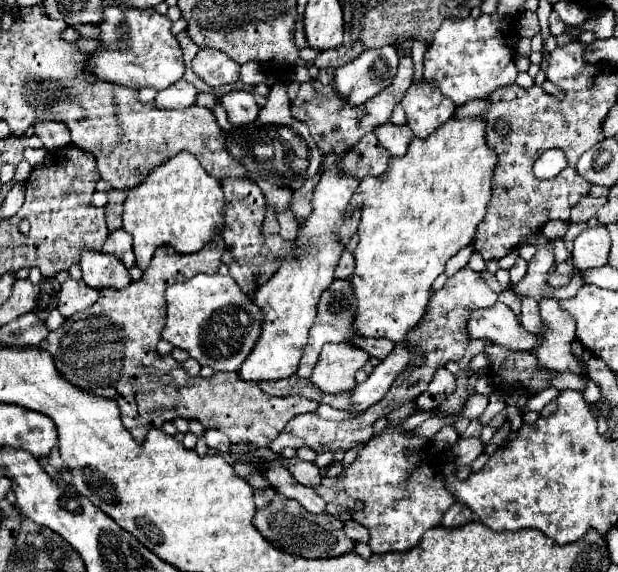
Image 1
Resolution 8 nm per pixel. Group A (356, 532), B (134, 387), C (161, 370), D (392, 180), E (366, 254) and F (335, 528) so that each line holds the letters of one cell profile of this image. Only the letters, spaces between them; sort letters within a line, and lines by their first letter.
A
B C
D E
F

